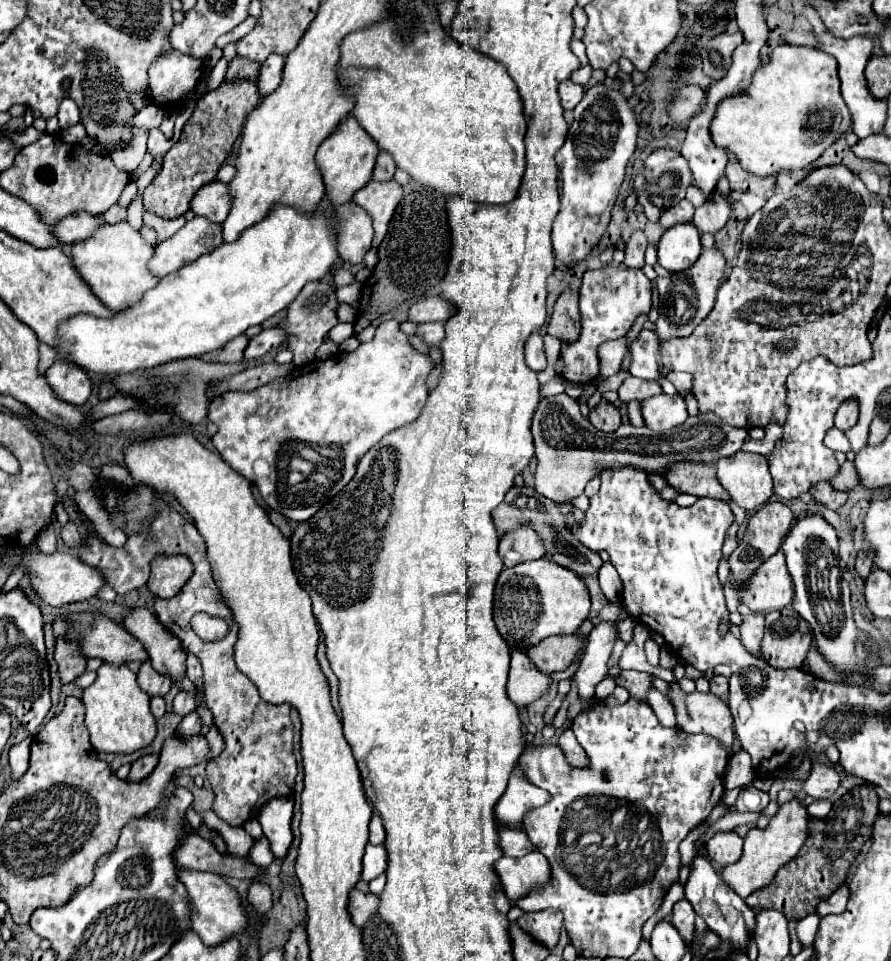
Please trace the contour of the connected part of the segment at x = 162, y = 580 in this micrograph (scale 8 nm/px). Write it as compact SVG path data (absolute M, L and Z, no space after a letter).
M158 557L148 579L148 589L160 599L170 599L190 579L190 573L192 565L186 557Z

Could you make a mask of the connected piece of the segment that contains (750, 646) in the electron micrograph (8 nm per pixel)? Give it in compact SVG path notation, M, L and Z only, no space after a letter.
M744 617L740 625L740 641L748 653L758 655L764 637L764 619L762 617Z

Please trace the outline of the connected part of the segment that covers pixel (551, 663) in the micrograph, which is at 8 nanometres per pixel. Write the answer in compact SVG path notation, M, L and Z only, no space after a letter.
M572 635L546 637L538 645L528 649L528 657L538 665L538 669L552 667L554 671L562 671L577 658L585 637Z

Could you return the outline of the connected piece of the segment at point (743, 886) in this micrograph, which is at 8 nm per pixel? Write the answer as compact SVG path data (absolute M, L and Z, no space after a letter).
M794 797L792 801L780 805L778 813L770 819L768 827L766 829L750 829L748 835L746 835L746 843L744 843L744 853L742 857L734 863L734 865L728 865L720 871L722 879L742 897L746 899L750 893L766 887L774 873L786 865L790 859L796 857L796 853L802 849L802 845L806 843L808 839L808 821L810 821L810 815L808 815L808 809L806 805Z

